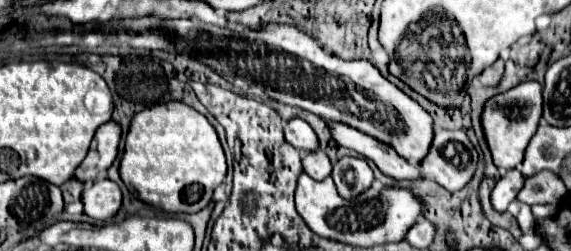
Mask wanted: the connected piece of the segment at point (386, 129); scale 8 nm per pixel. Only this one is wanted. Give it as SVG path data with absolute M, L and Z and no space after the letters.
M144 17L144 21L122 21L118 27L150 29L150 25L176 29L176 41L180 41L178 53L186 53L192 59L204 59L210 55L208 67L242 77L252 87L260 85L260 91L276 101L312 111L326 121L352 125L354 129L390 145L410 163L420 165L428 155L434 139L432 117L414 99L384 79L372 63L364 59L344 61L326 55L312 37L292 25L264 25L258 31L232 31L204 25L200 21L152 21L152 17Z

